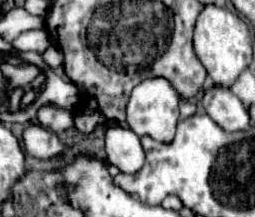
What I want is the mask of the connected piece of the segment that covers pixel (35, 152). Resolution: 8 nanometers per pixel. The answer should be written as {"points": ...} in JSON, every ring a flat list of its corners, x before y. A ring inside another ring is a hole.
{"points":[[29,125,23,129,23,145,27,153,37,159,51,159,55,155,61,155,65,149,59,137,41,125]]}

